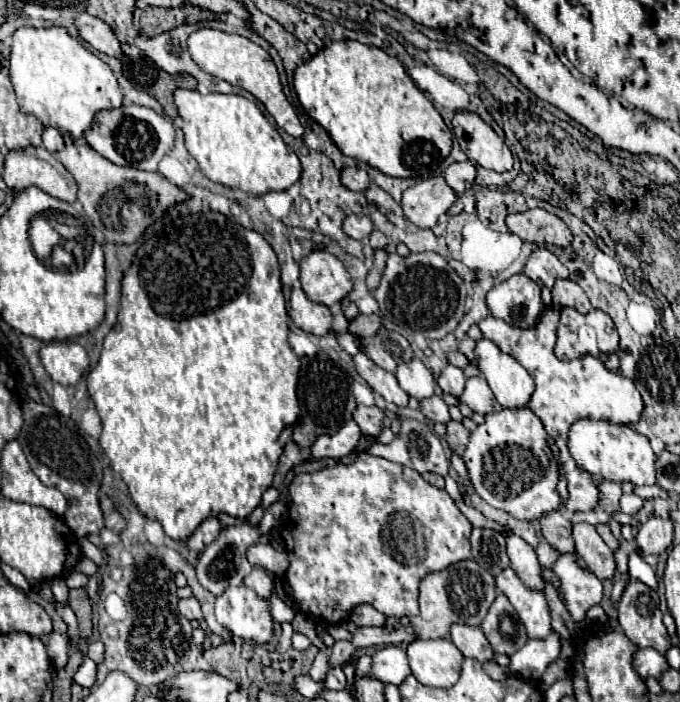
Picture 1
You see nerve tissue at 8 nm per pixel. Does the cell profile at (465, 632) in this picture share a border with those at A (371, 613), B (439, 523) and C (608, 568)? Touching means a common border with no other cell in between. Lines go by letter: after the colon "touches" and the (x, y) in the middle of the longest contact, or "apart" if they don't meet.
A: apart
B: apart
C: apart

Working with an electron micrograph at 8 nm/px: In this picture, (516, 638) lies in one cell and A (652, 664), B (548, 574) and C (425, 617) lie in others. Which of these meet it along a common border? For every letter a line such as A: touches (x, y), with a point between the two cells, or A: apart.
A: apart
B: apart
C: touches (488, 609)

